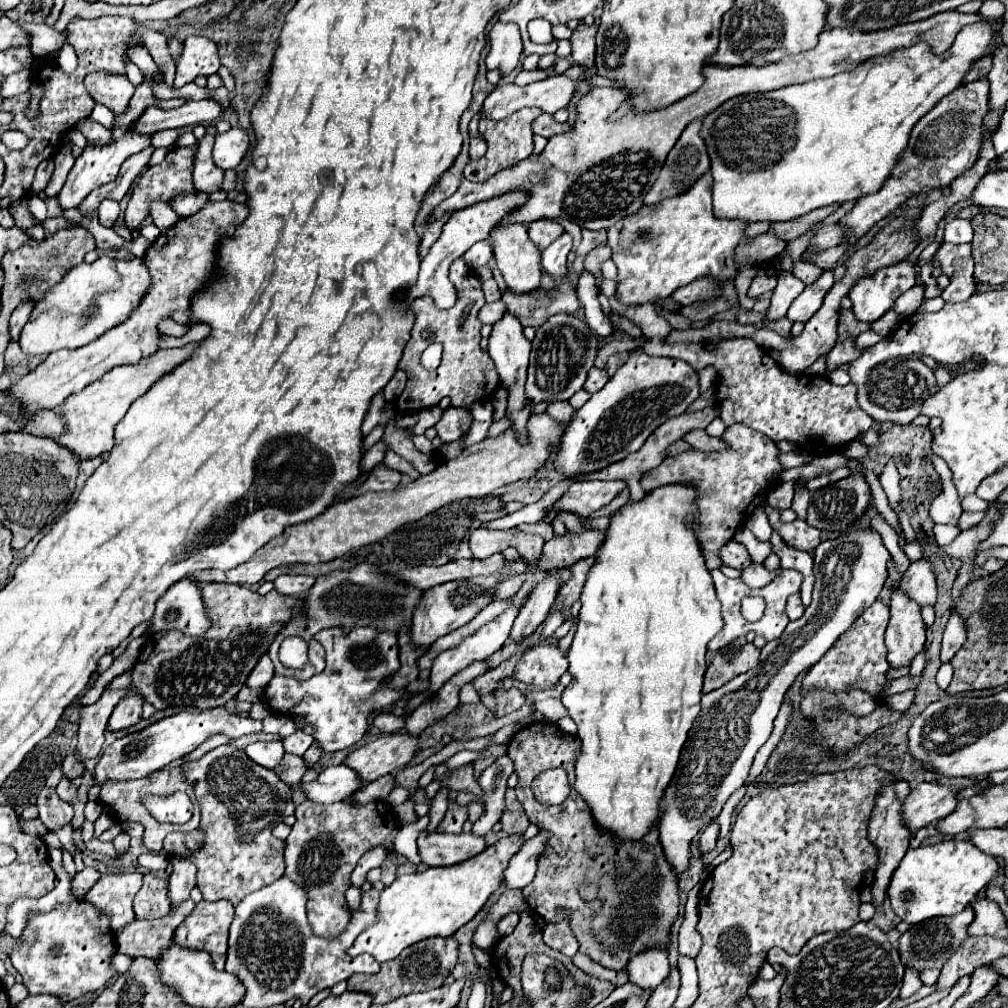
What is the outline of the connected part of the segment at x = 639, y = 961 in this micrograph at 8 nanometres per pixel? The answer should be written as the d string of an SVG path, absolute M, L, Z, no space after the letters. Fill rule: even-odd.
M656 945L644 949L644 953L636 953L634 957L630 957L626 971L630 975L630 981L636 981L636 985L644 985L646 989L656 989L670 973L668 949Z

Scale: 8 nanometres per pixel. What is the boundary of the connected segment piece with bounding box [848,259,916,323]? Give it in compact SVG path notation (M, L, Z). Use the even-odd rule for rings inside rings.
M906 259L890 267L878 269L870 277L862 277L854 283L848 297L852 309L860 321L874 323L880 319L894 301L916 283L916 269Z

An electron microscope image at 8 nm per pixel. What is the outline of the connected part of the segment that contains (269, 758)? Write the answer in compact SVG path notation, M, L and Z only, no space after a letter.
M258 741L258 743L250 743L244 753L258 765L266 767L266 769L274 769L284 755L284 747L280 741Z

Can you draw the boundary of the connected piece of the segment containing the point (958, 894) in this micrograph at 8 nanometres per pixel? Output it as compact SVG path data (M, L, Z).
M946 839L934 845L908 849L892 875L888 897L894 913L902 921L916 925L932 917L960 913L976 899L976 895L994 879L996 873L998 865L992 855L982 853L970 841Z

